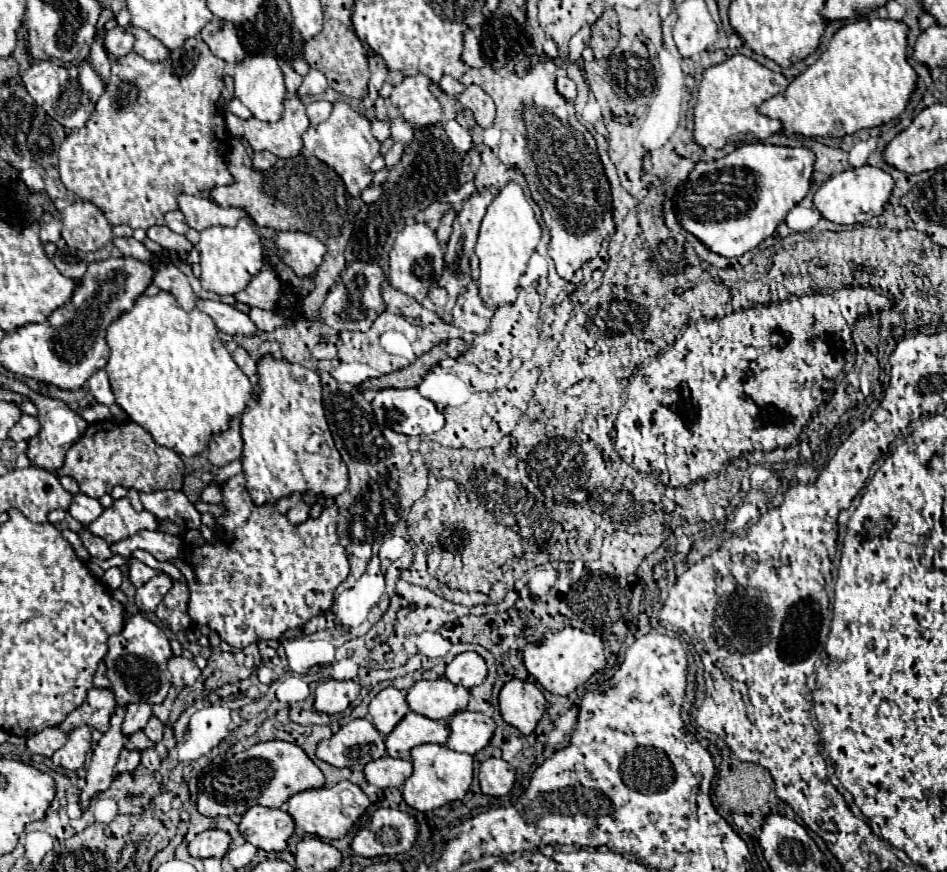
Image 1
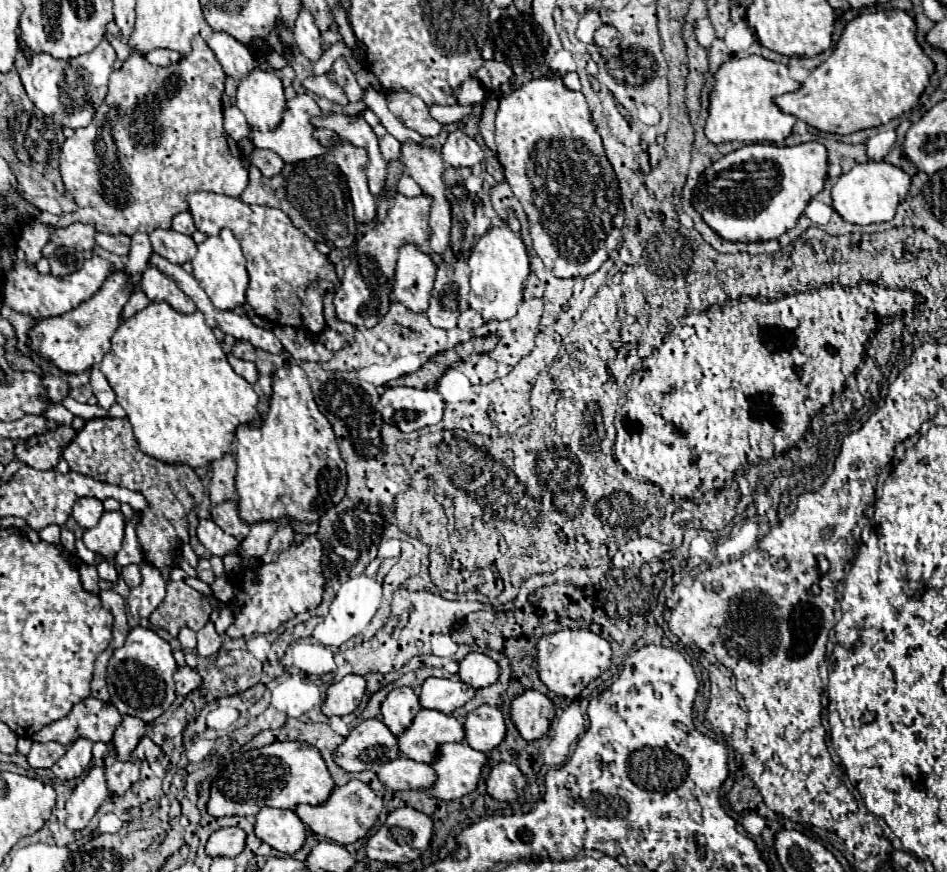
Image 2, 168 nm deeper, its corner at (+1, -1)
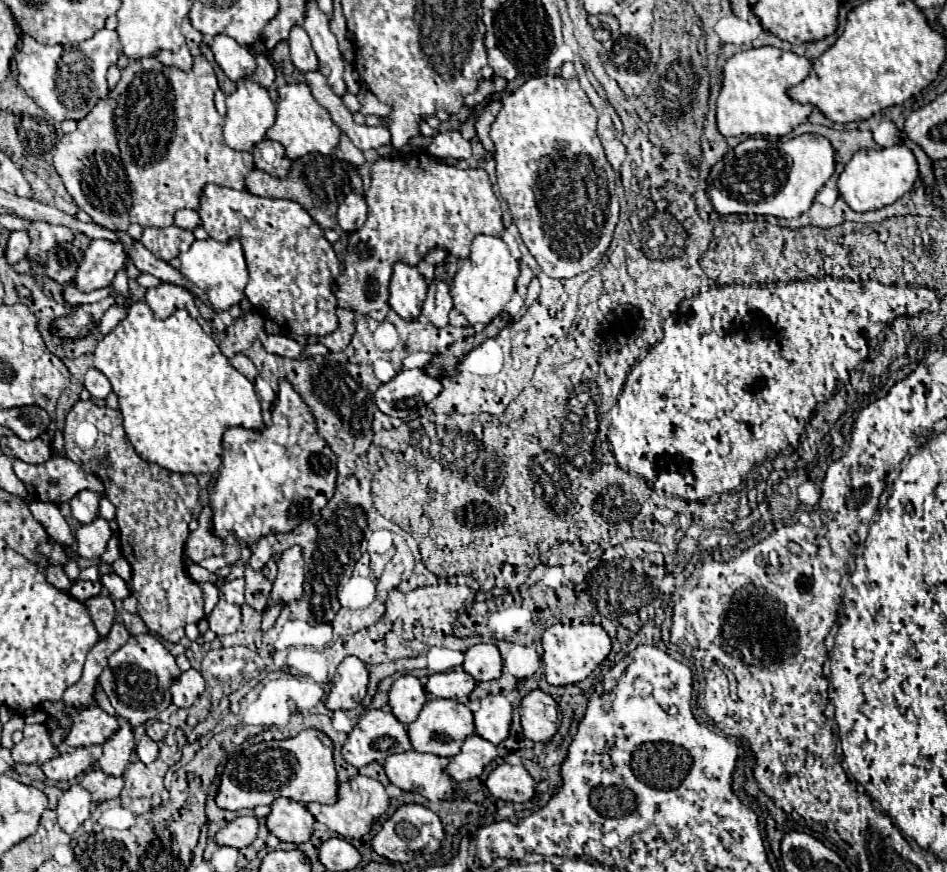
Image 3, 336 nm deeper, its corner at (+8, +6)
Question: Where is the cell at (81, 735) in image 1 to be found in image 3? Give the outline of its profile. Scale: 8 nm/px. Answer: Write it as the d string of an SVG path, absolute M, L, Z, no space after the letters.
M80 747L74 753L64 753L58 755L56 759L46 761L42 765L42 771L50 781L72 781L90 767L92 767L92 757L84 747Z

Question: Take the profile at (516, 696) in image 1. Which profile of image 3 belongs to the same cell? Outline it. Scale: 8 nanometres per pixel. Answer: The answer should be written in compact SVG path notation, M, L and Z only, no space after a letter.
M534 689L524 697L520 715L524 735L538 743L550 741L560 727L558 703L540 689Z

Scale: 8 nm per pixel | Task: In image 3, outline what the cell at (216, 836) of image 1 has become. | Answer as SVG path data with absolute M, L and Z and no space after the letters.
M238 817L228 827L216 833L218 845L228 845L236 849L248 847L258 835L258 819L256 817Z

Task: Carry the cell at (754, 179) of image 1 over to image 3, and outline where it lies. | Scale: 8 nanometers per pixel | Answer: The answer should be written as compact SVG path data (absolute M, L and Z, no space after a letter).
M800 135L790 141L768 141L750 137L734 147L710 171L710 199L720 215L754 213L774 217L800 217L806 213L816 193L834 175L834 147L826 137Z

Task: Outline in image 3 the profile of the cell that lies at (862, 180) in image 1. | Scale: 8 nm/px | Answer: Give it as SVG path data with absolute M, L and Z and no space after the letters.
M894 145L886 149L860 149L838 179L840 197L854 211L874 211L884 205L892 205L904 193L908 193L918 179L918 163L914 153L906 145Z

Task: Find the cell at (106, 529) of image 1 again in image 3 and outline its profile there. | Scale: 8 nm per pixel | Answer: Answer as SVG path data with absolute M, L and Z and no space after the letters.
M102 517L94 519L88 525L82 525L76 531L76 545L78 545L78 555L84 559L98 559L108 545L110 539L110 527L108 521Z

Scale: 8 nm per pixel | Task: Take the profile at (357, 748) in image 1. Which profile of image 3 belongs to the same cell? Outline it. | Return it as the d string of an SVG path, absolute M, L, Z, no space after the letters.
M372 709L368 711L364 717L360 717L360 721L354 725L354 731L348 735L346 745L342 747L342 755L344 759L354 765L354 767L364 767L372 761L382 763L384 759L388 759L394 753L404 753L410 751L412 743L408 737L406 727L394 717L394 713L390 709Z

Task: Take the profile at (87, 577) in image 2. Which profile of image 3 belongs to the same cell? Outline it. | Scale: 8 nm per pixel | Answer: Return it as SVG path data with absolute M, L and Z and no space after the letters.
M78 579L78 581L74 583L74 587L70 589L70 595L72 595L76 601L84 603L86 599L98 595L98 593L100 593L100 587L102 587L102 585L100 585L98 581L92 583L92 581L82 581L82 579Z

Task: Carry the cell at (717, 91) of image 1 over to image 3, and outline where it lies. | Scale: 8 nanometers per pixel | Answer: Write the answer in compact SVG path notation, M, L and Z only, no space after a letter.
M756 47L730 57L724 65L722 91L718 95L718 131L724 137L746 135L780 139L794 127L804 123L812 113L812 105L796 103L788 97L788 89L806 79L812 69L812 61L790 51L776 47Z

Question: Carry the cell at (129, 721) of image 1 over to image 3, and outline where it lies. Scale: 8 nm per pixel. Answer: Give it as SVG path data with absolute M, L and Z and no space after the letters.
M128 725L120 727L116 735L112 735L112 739L108 739L108 743L102 745L104 755L98 759L100 769L110 777L120 777L132 759L134 747L136 743L134 743L132 729Z

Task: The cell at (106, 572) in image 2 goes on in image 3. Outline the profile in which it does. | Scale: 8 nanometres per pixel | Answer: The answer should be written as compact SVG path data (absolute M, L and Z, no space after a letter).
M116 573L102 575L102 585L104 585L104 587L110 591L110 595L112 595L114 599L120 599L120 601L124 601L124 599L130 595L126 581L124 581L124 579L120 579Z

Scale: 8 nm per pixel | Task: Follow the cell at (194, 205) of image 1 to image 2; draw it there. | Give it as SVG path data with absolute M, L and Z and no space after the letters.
M197 192L187 196L189 202L189 214L193 216L195 228L207 236L217 234L221 228L231 228L233 234L241 240L243 254L247 258L247 272L249 272L249 288L245 292L247 304L257 312L257 316L275 322L275 324L285 324L293 328L303 328L309 332L323 332L325 320L323 320L323 302L321 296L325 290L333 290L337 276L335 268L327 262L327 256L319 254L315 250L315 242L309 240L303 232L295 230L291 226L291 220L277 208L269 206L251 206L243 204L239 198L223 196L223 194L211 194L211 192Z

